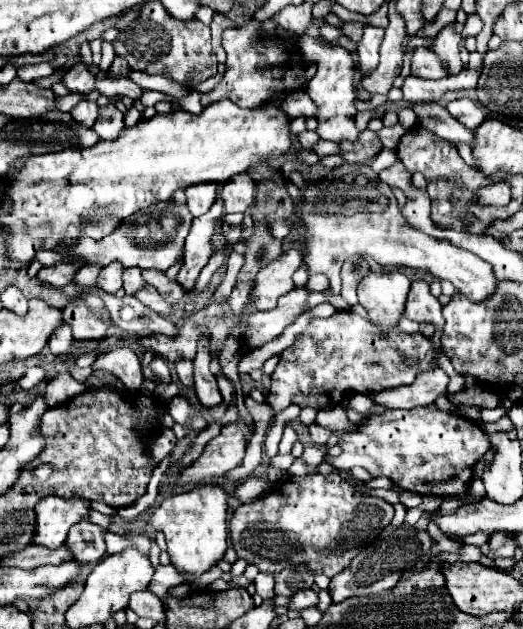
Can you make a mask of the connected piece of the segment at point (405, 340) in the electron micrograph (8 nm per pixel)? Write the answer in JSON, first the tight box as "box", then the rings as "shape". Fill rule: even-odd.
{"box":[265,312,437,414],"shape":[[[335,312],[331,318],[313,318],[295,343],[283,350],[271,376],[271,392],[265,402],[275,410],[275,414],[291,404],[317,410],[333,408],[349,392],[365,394],[367,390],[381,392],[405,386],[411,384],[419,372],[435,366],[437,362],[431,350],[431,340],[423,334],[403,334],[393,330],[389,336],[383,336],[377,326],[365,324],[365,318],[353,312]]]}

